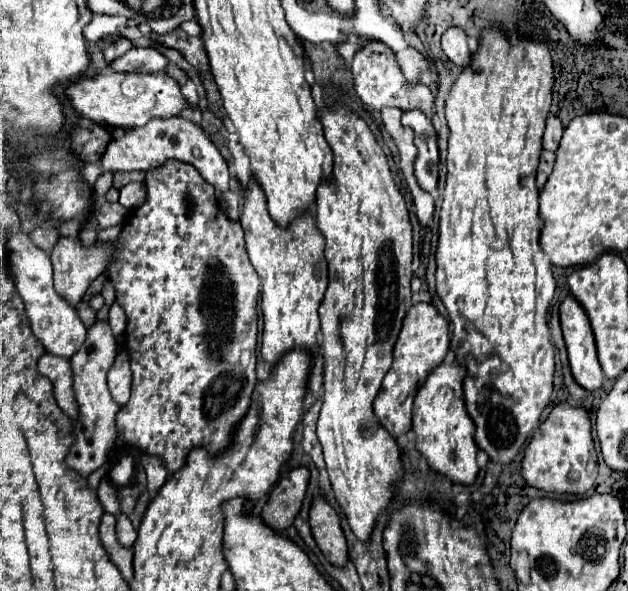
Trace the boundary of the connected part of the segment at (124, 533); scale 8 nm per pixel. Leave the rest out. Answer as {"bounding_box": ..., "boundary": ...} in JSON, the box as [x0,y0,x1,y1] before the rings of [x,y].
{"bounding_box":[116,514,136,548],"boundary":[[[118,514],[116,518],[116,536],[118,536],[118,542],[126,548],[130,548],[136,540],[136,530],[126,514]]]}

